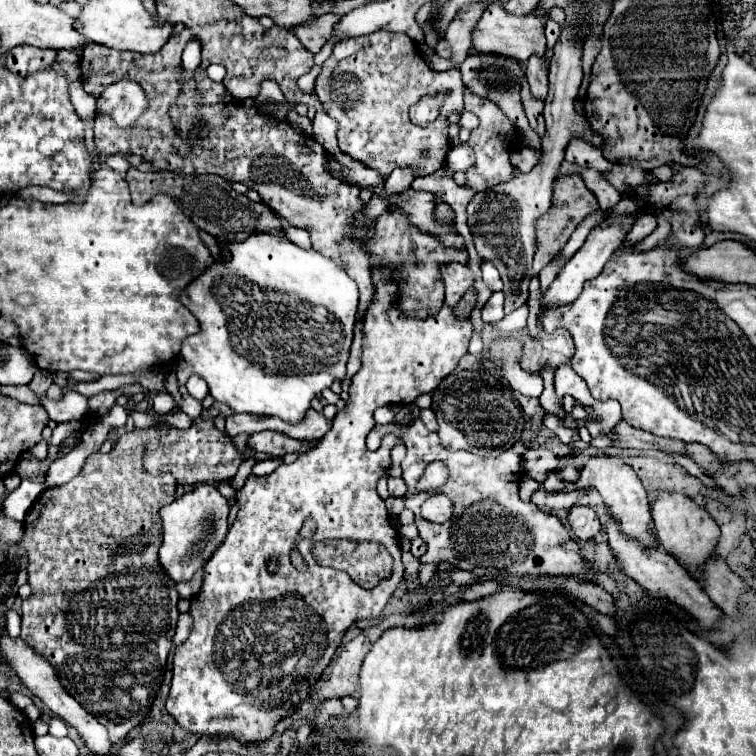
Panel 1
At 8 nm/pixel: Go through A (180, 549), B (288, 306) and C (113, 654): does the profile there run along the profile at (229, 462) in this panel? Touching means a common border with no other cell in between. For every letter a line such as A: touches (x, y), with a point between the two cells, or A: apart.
A: touches (203, 483)
B: touches (227, 404)
C: touches (143, 460)

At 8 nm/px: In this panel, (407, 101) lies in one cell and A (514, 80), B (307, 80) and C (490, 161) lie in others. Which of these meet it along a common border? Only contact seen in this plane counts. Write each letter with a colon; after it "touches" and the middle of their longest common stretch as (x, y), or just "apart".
A: touches (461, 77)
B: touches (314, 82)
C: touches (463, 99)

